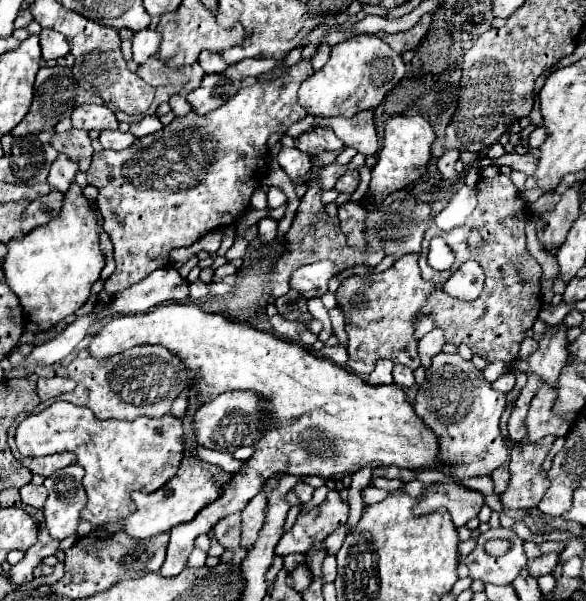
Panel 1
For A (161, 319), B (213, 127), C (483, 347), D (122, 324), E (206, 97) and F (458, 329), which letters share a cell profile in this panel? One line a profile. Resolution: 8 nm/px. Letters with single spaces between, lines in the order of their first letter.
A D
B
C F
E

